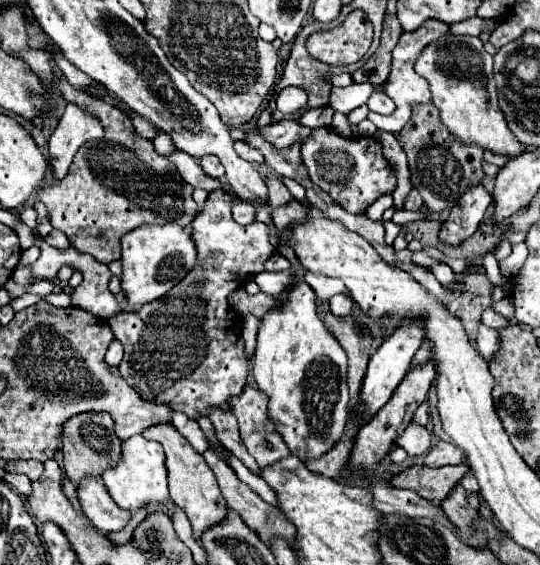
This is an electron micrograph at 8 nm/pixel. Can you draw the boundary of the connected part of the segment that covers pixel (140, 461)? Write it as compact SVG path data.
M131 436L123 440L121 446L121 460L117 466L105 470L101 474L101 480L115 500L119 508L123 510L137 510L143 504L149 502L159 502L167 504L169 502L169 490L167 490L167 468L165 468L165 454L163 446L159 442L151 442L143 436Z

